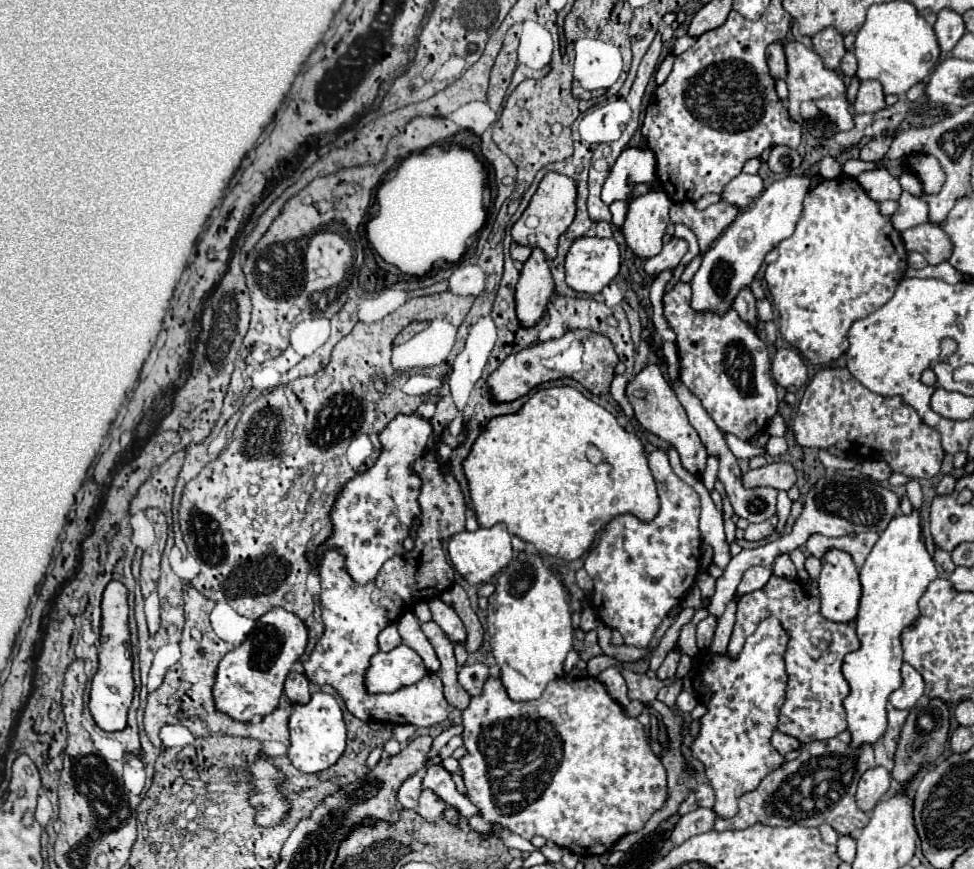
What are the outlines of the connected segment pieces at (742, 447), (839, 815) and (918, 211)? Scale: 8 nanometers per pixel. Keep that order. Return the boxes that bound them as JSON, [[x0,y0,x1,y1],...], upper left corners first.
[[725,434,767,460],[713,730,877,834],[891,192,925,232]]

